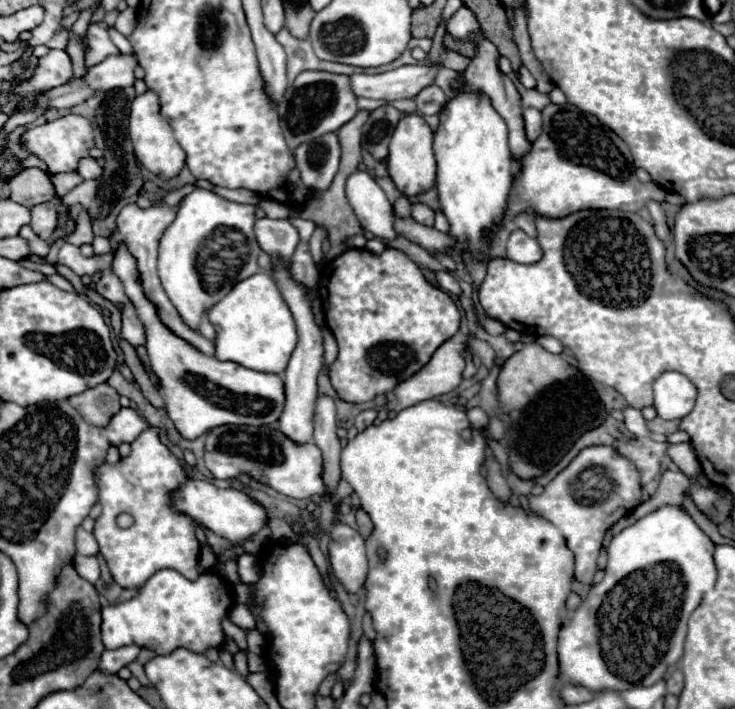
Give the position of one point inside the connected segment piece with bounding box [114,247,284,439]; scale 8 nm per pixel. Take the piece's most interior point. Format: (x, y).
(201, 392)

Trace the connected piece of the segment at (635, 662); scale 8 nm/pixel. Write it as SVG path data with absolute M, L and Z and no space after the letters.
M670 505L660 507L658 511L620 531L608 547L604 579L588 591L586 599L560 629L560 685L580 685L590 691L626 691L638 685L648 687L664 679L666 671L682 659L686 623L706 591L706 581L712 581L712 585L716 583L712 553L714 543L710 537L686 511Z

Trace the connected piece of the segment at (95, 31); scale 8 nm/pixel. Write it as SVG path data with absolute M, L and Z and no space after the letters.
M90 25L88 27L88 51L84 53L86 57L86 67L92 67L92 65L98 65L100 61L104 61L108 55L116 55L118 49L116 45L110 41L110 35L104 27L100 25Z

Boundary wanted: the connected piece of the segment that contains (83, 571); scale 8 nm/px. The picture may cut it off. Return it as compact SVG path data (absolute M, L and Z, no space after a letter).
M76 555L73 565L77 573L92 584L95 584L100 577L100 565L95 556Z

